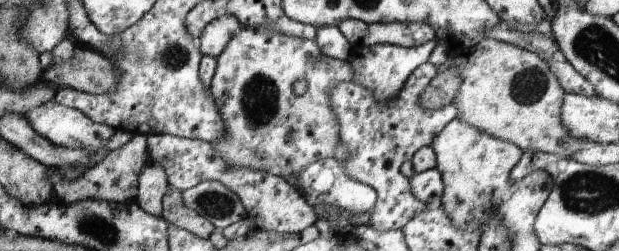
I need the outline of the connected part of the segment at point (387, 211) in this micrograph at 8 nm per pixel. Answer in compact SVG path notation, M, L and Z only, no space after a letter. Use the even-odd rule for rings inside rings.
M433 64L420 65L405 82L393 106L383 106L376 98L366 96L366 87L354 81L342 81L329 90L334 112L340 119L340 142L353 150L351 160L340 162L345 173L356 182L370 186L377 192L375 207L371 210L369 227L377 231L395 231L408 225L412 218L430 208L412 190L410 174L402 170L414 153L434 142L449 122L457 118L457 108L450 102L437 110L429 110L422 103L426 86L438 76Z

